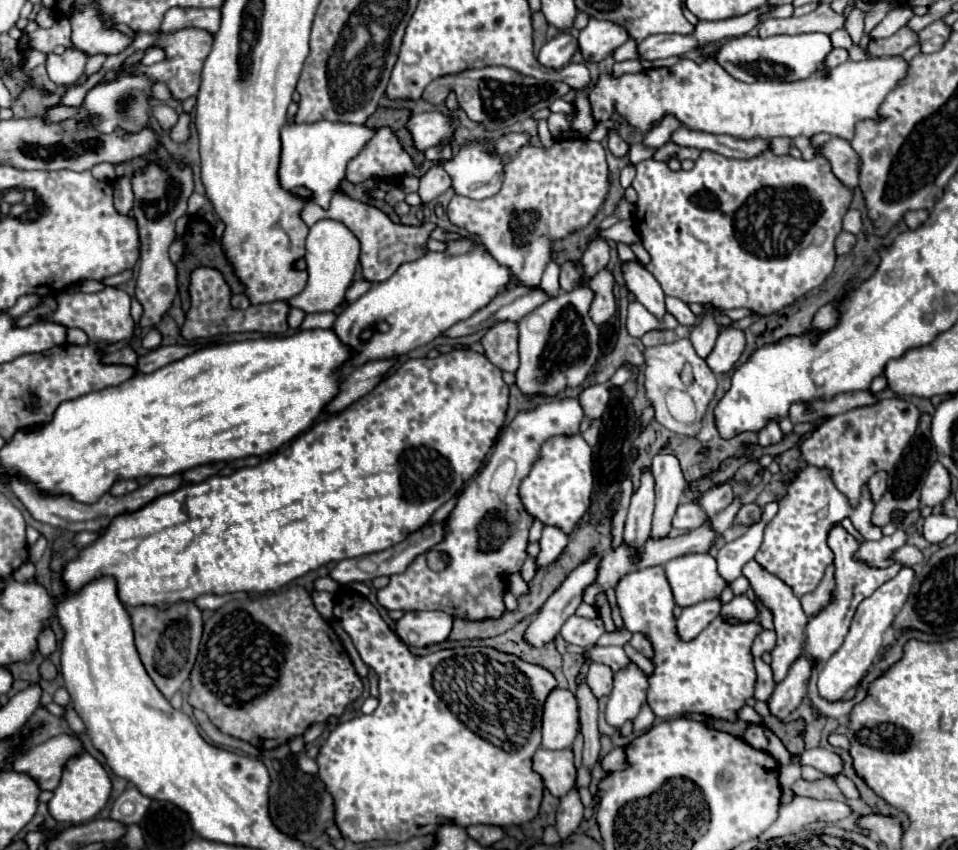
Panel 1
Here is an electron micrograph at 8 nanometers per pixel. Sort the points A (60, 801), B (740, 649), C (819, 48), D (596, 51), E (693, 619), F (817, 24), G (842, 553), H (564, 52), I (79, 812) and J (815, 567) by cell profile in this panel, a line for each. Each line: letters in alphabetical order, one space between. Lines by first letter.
A I
B
C
D
E
F
G
H
J

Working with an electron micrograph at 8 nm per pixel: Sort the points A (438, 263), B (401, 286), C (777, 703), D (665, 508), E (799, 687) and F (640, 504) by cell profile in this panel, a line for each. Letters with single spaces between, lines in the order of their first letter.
A B
C E
D
F

